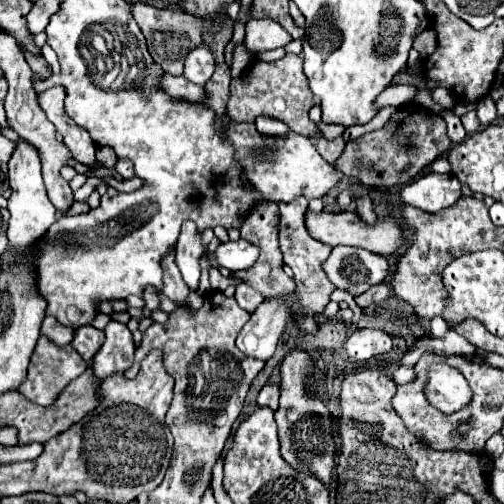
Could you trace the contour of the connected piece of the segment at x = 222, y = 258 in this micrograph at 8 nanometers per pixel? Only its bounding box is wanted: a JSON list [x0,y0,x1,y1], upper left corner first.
[216,239,258,273]

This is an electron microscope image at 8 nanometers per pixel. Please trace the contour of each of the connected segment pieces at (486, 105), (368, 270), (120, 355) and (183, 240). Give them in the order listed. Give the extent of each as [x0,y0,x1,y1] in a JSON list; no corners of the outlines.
[[476,97,496,125],[322,247,390,297],[92,321,134,381],[176,221,202,291]]

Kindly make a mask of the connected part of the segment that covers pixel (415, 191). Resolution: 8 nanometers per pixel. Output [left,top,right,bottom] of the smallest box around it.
[399,173,462,213]

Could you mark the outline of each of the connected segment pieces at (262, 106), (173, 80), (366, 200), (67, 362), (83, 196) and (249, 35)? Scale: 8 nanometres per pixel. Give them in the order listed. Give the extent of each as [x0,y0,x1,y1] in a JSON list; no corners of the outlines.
[[226,53,346,163],[162,75,206,103],[354,195,376,225],[16,337,88,407],[74,177,98,201],[246,23,292,53]]

